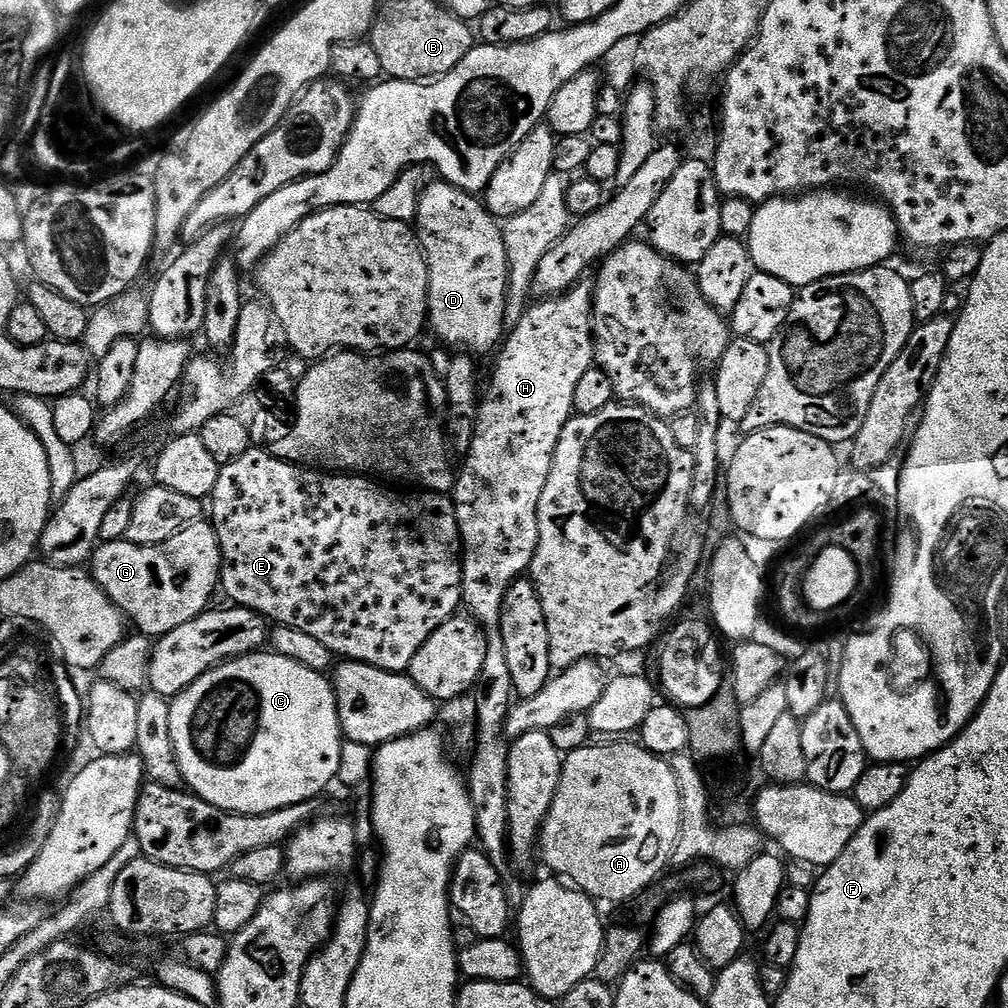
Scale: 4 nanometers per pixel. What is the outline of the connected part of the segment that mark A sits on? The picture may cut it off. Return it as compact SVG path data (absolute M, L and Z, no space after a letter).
M600 742L604 744L593 743L591 746L585 746L567 753L563 757L562 767L560 769L560 781L558 790L554 794L554 802L544 819L544 825L540 827L540 839L538 841L538 856L544 859L544 864L549 868L549 873L571 882L580 891L585 892L587 896L592 897L593 901L616 900L623 902L634 898L647 884L652 884L669 867L671 861L671 852L675 848L675 840L679 832L679 796L677 783L674 782L673 771L670 770L668 760L655 756L653 752L647 752L639 743L620 744L624 742Z

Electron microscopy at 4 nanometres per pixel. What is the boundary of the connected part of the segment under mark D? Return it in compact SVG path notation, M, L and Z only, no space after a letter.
M436 178L424 187L424 193L418 202L414 231L419 236L420 246L428 259L427 323L430 328L452 350L466 352L473 358L481 358L487 352L495 353L506 332L508 310L508 259L501 221L488 213L483 199L446 183L442 178Z

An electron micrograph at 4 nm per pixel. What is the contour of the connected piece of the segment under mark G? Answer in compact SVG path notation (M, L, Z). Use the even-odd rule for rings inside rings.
M201 518L161 544L135 544L127 538L103 541L92 553L90 571L97 586L107 594L110 602L114 602L118 611L124 613L131 627L132 624L136 627L133 629L139 635L159 638L198 618L213 603L212 595L218 592L220 582L220 547L211 523Z

